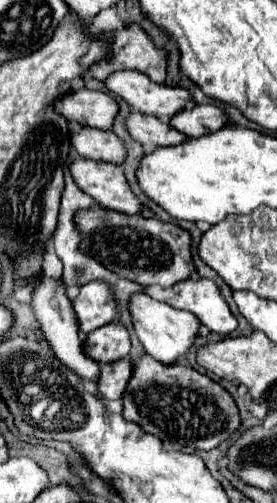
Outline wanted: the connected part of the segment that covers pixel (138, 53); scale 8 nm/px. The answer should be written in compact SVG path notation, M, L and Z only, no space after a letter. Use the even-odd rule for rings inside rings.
M138 24L126 30L112 32L112 58L110 62L98 62L90 68L90 74L102 82L116 70L140 70L150 76L150 80L164 82L168 68L168 52L156 48L154 40Z

